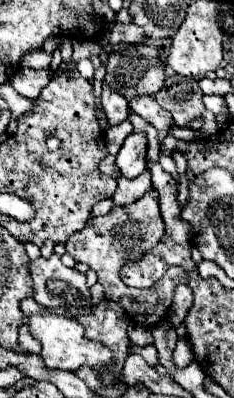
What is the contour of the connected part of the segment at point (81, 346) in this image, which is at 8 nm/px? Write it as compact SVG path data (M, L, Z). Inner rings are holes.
M31 315L29 317L29 329L35 339L41 341L43 351L41 357L49 369L65 369L65 371L77 371L79 367L91 367L91 369L101 369L103 365L115 365L113 351L97 341L89 341L83 337L83 325L75 319L69 317L59 317L59 315Z

